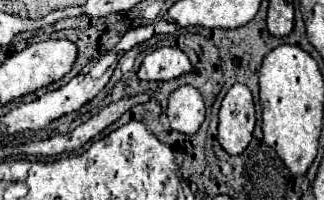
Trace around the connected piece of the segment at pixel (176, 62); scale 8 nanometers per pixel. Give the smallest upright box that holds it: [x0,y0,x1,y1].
[137,48,193,82]

